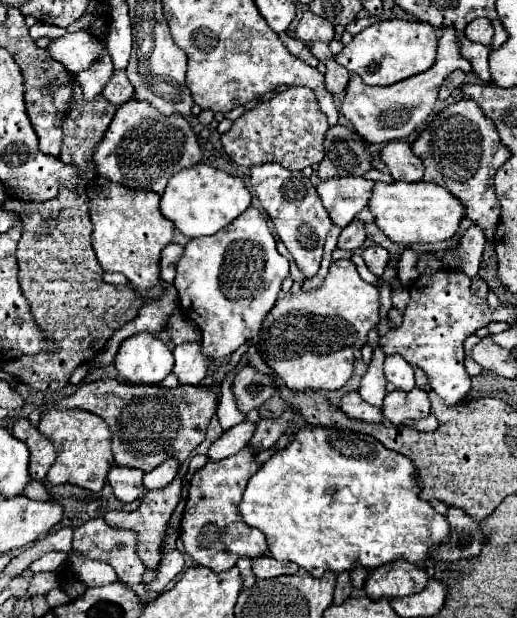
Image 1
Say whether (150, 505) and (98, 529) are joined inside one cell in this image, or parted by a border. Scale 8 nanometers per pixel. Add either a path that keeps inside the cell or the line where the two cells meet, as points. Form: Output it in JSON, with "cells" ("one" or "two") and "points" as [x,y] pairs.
{"cells":"two","points":[[103,518],[104,522],[108,523],[108,526],[118,530],[132,531],[136,534],[136,552],[144,563],[145,569]]}

